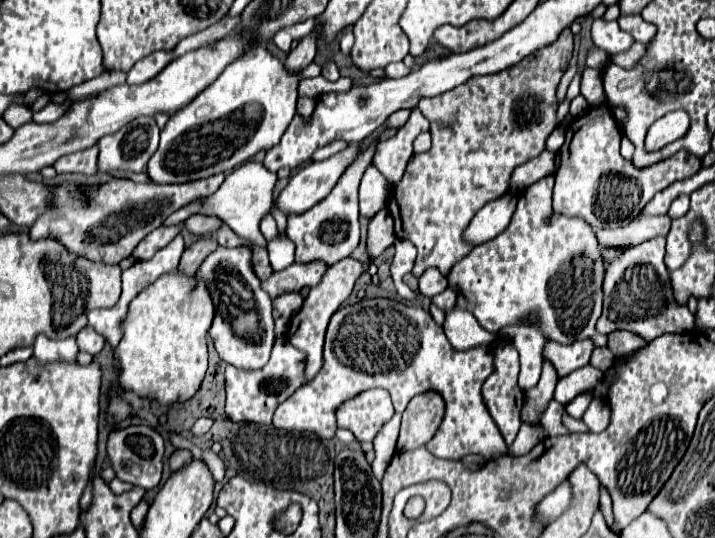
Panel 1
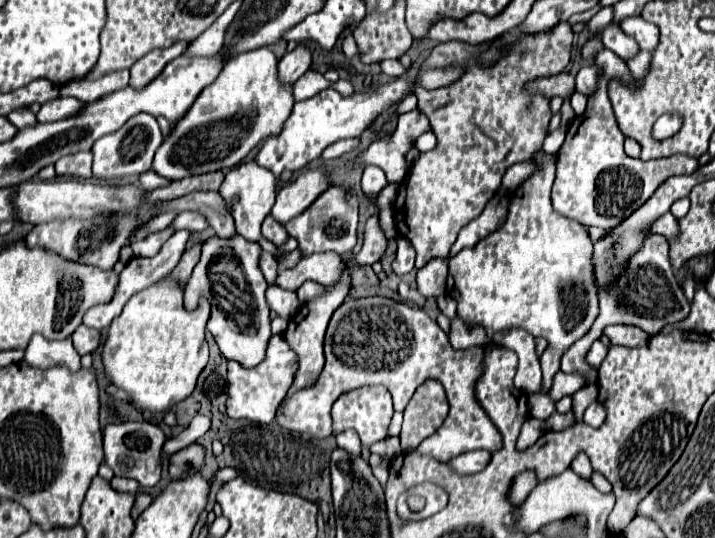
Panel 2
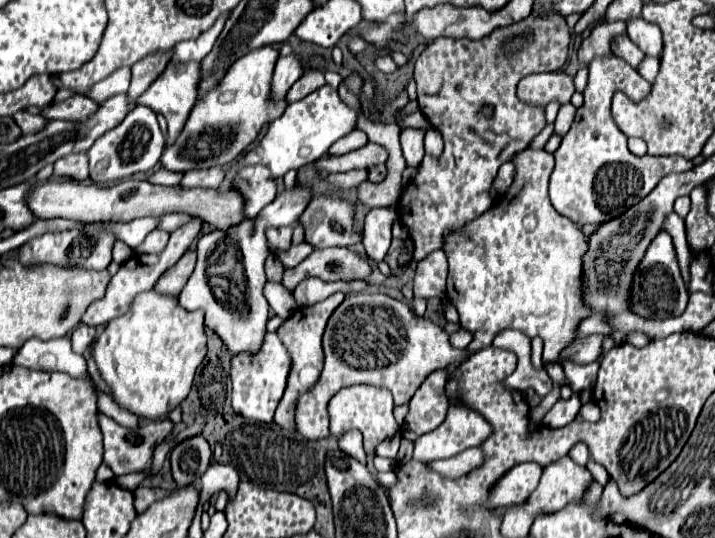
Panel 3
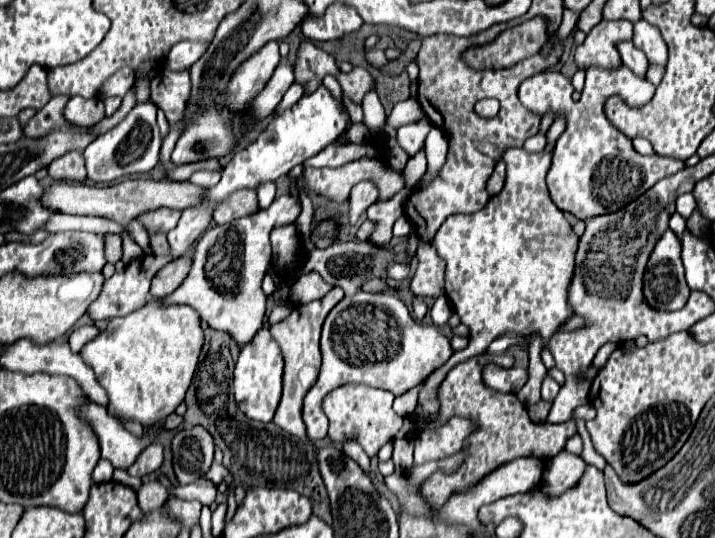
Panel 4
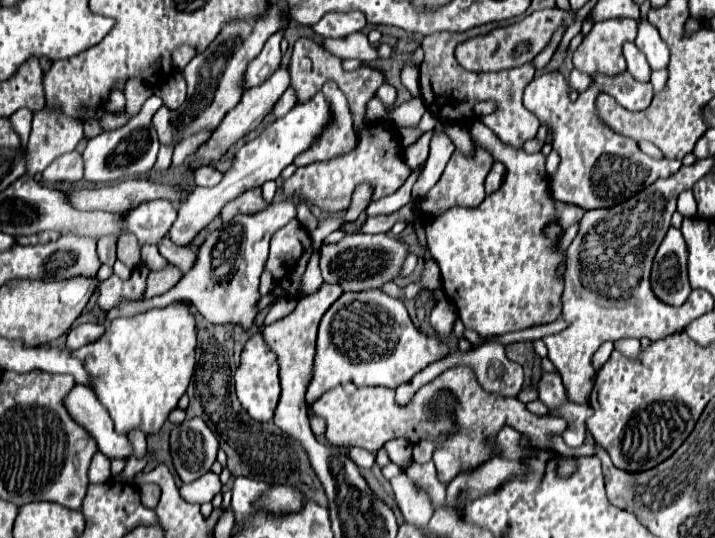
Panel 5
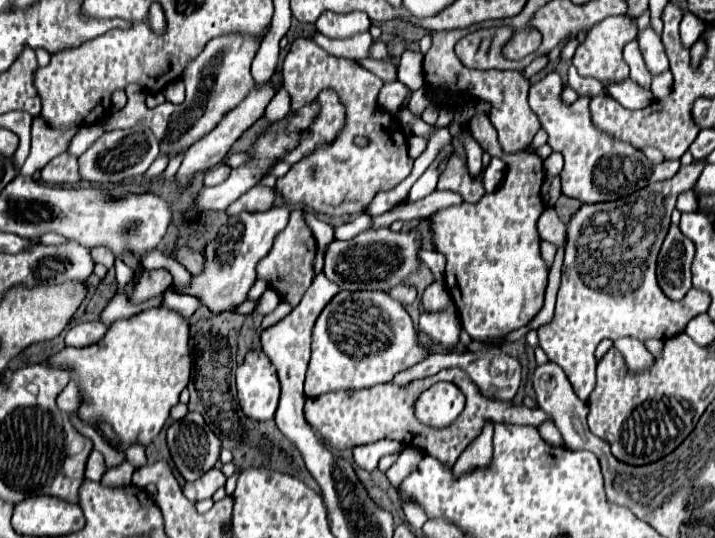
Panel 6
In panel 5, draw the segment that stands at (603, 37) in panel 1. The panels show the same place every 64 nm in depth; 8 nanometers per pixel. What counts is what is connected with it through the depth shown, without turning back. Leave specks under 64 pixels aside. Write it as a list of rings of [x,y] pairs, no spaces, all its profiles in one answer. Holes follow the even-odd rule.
[[[626,42],[622,46],[622,52],[624,52],[624,58],[626,58],[626,64],[628,64],[628,72],[640,80],[640,82],[648,82],[648,76],[650,76],[650,66],[646,62],[646,56],[636,48],[634,42]]]

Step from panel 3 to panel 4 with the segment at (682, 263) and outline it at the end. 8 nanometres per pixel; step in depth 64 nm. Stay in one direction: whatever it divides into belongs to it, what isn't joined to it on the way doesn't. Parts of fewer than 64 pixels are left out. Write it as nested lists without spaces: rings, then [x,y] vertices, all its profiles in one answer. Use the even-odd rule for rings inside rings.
[[[678,212],[676,214],[672,214],[672,218],[670,218],[670,222],[668,222],[668,228],[678,236],[678,240],[682,242],[682,238],[684,238],[684,232],[686,232],[686,219],[682,218]]]

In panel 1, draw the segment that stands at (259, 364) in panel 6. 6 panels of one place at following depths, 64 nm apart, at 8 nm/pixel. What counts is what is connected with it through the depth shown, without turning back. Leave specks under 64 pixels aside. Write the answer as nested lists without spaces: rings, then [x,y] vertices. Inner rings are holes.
[[[276,338],[270,362],[260,370],[240,370],[226,366],[226,416],[232,422],[256,422],[256,424],[272,424],[274,410],[278,404],[288,400],[298,388],[304,386],[304,368],[306,354],[294,348],[288,340]]]

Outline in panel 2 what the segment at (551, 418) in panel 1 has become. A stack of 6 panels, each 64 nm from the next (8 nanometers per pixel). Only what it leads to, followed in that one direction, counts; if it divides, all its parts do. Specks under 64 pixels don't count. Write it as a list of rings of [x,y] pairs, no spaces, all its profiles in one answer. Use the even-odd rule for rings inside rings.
[[[530,394],[528,406],[530,406],[530,416],[538,420],[548,420],[556,412],[556,402],[550,396]]]

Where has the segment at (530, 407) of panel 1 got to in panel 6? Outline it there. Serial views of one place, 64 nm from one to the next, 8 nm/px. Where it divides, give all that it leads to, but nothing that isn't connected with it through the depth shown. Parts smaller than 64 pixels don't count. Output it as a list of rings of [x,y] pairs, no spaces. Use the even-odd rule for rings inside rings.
[[[474,114],[470,120],[472,138],[486,150],[490,156],[496,156],[506,162],[506,176],[502,184],[492,192],[484,194],[476,204],[458,204],[444,208],[432,216],[432,244],[434,250],[446,256],[446,272],[454,274],[456,282],[446,282],[452,302],[460,312],[462,328],[474,338],[498,338],[506,336],[522,326],[526,326],[544,306],[544,292],[548,286],[548,264],[540,256],[540,236],[536,230],[536,222],[544,212],[544,202],[540,196],[540,188],[544,184],[546,172],[542,166],[542,158],[536,152],[516,152],[506,154],[496,138],[496,130],[488,122],[486,114]]]

